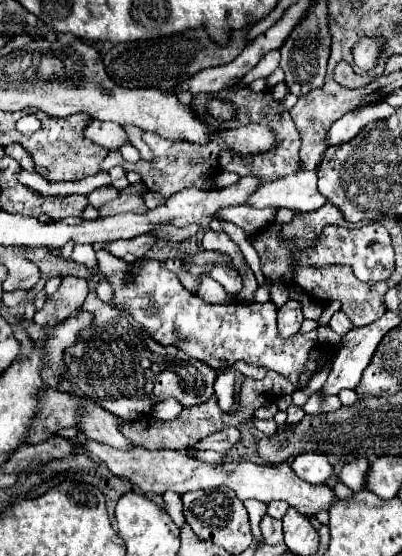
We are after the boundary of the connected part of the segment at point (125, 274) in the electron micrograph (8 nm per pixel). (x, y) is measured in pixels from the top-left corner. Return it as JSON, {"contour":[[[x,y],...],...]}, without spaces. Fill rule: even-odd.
{"contour":[[[97,251],[97,259],[101,275],[113,287],[113,305],[139,321],[139,325],[151,333],[151,339],[159,341],[159,345],[175,345],[211,369],[225,369],[233,367],[237,361],[245,361],[289,377],[293,385],[299,385],[307,357],[317,345],[317,331],[297,333],[287,339],[279,337],[277,305],[273,301],[229,301],[211,305],[195,293],[183,289],[177,275],[171,273],[159,259],[137,259],[135,263],[127,263],[119,257],[111,257],[107,251]]]}

